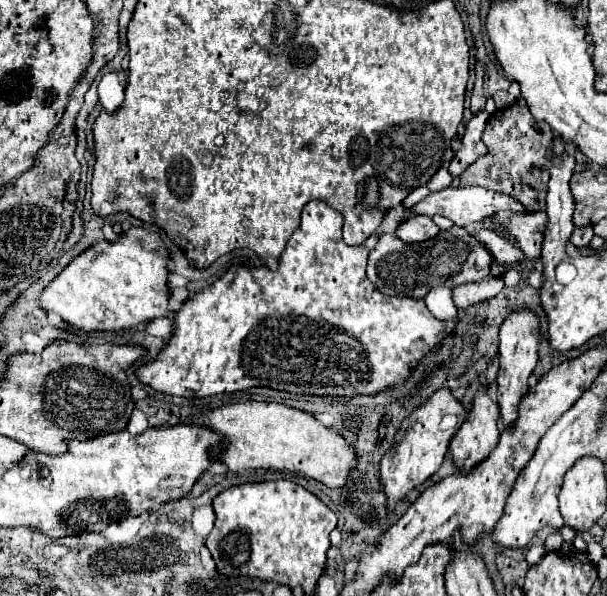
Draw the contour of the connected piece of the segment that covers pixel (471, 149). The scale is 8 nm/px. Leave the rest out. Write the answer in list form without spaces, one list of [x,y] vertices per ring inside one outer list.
[[[481,111],[481,113],[477,113],[477,115],[467,123],[465,135],[463,135],[463,139],[461,139],[463,145],[461,145],[461,149],[455,153],[455,159],[453,159],[451,165],[449,165],[449,173],[451,173],[453,177],[459,177],[477,157],[481,157],[481,155],[487,153],[487,147],[485,147],[485,143],[483,143],[483,139],[481,139],[483,129],[485,129],[485,125],[487,125],[487,119],[489,119],[489,113],[487,113],[487,111]]]

